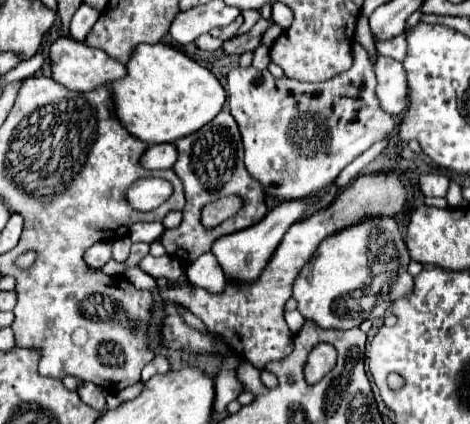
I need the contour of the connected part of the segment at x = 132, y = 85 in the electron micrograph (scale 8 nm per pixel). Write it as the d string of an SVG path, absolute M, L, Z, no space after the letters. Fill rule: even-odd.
M140 45L126 67L128 75L112 83L116 115L132 135L150 145L176 143L192 135L210 123L226 101L226 91L220 81L206 67L170 45Z

